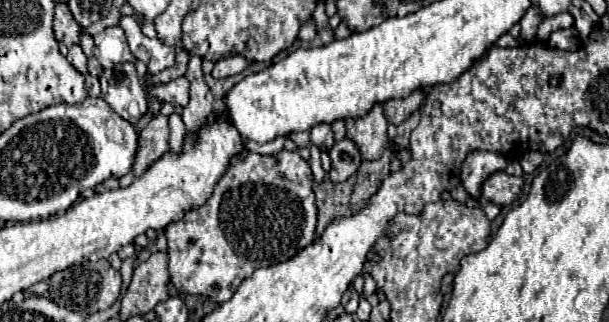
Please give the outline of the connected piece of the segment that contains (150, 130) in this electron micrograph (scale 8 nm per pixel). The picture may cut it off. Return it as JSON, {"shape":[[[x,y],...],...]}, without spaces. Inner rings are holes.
{"shape":[[[157,113],[139,135],[139,151],[133,169],[119,179],[121,187],[131,185],[133,177],[135,179],[141,177],[141,173],[145,173],[145,169],[149,169],[149,165],[157,161],[157,157],[163,157],[167,151],[169,151],[169,123],[165,115]]]}

